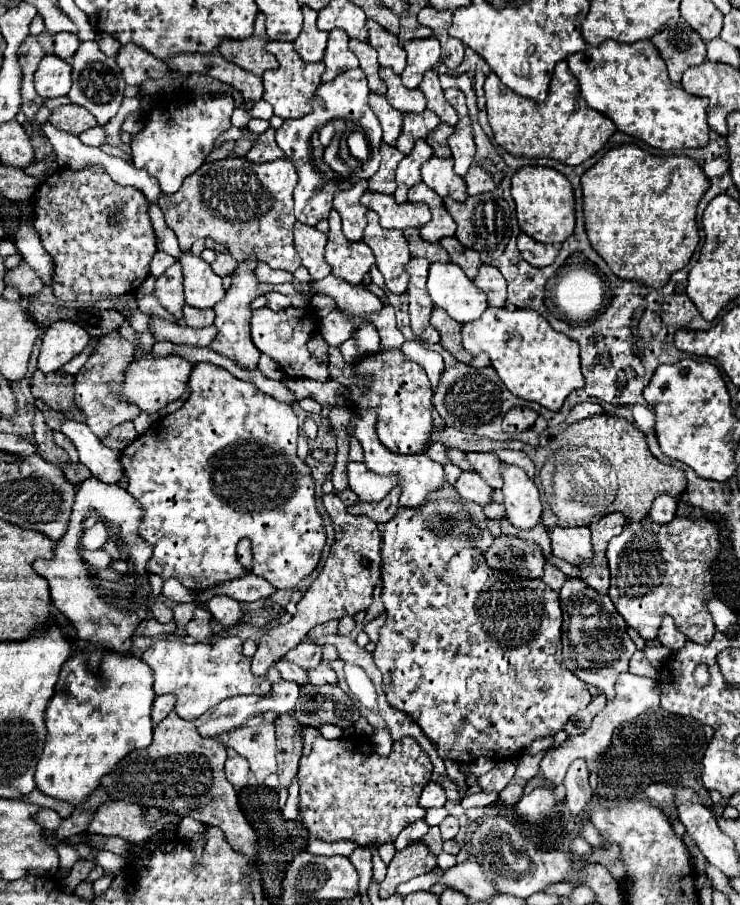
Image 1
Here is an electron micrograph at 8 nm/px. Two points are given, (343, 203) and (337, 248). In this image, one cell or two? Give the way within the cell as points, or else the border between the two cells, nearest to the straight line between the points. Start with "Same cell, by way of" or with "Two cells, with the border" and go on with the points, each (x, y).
Two cells, with the border (333, 208), (340, 214), (341, 226), (344, 235), (350, 241), (363, 241)

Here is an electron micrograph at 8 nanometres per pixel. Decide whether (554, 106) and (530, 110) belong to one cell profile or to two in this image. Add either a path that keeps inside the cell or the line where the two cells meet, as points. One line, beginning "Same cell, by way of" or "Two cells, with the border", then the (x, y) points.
Same cell, by way of (542, 109)

